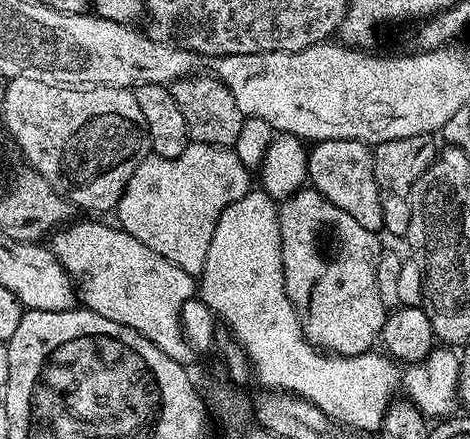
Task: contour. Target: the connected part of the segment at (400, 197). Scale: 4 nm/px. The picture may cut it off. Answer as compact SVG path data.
M420 134L419 136L403 136L399 140L379 142L372 147L375 184L379 184L379 204L383 204L383 224L385 225L384 233L386 235L394 234L395 237L401 239L408 235L409 193L415 184L415 180L419 180L419 176L423 176L423 172L427 172L429 165L437 159L439 146L436 146L433 141L435 141L434 135Z

